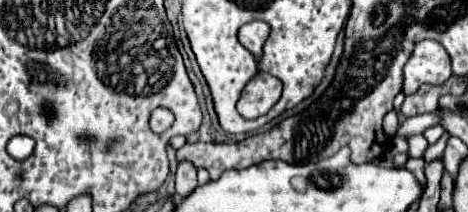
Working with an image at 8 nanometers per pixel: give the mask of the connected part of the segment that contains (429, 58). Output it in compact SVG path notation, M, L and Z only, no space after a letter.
M420 40L404 66L402 92L406 96L414 94L418 86L424 82L442 84L450 78L450 74L452 74L450 58L444 46L436 40Z

